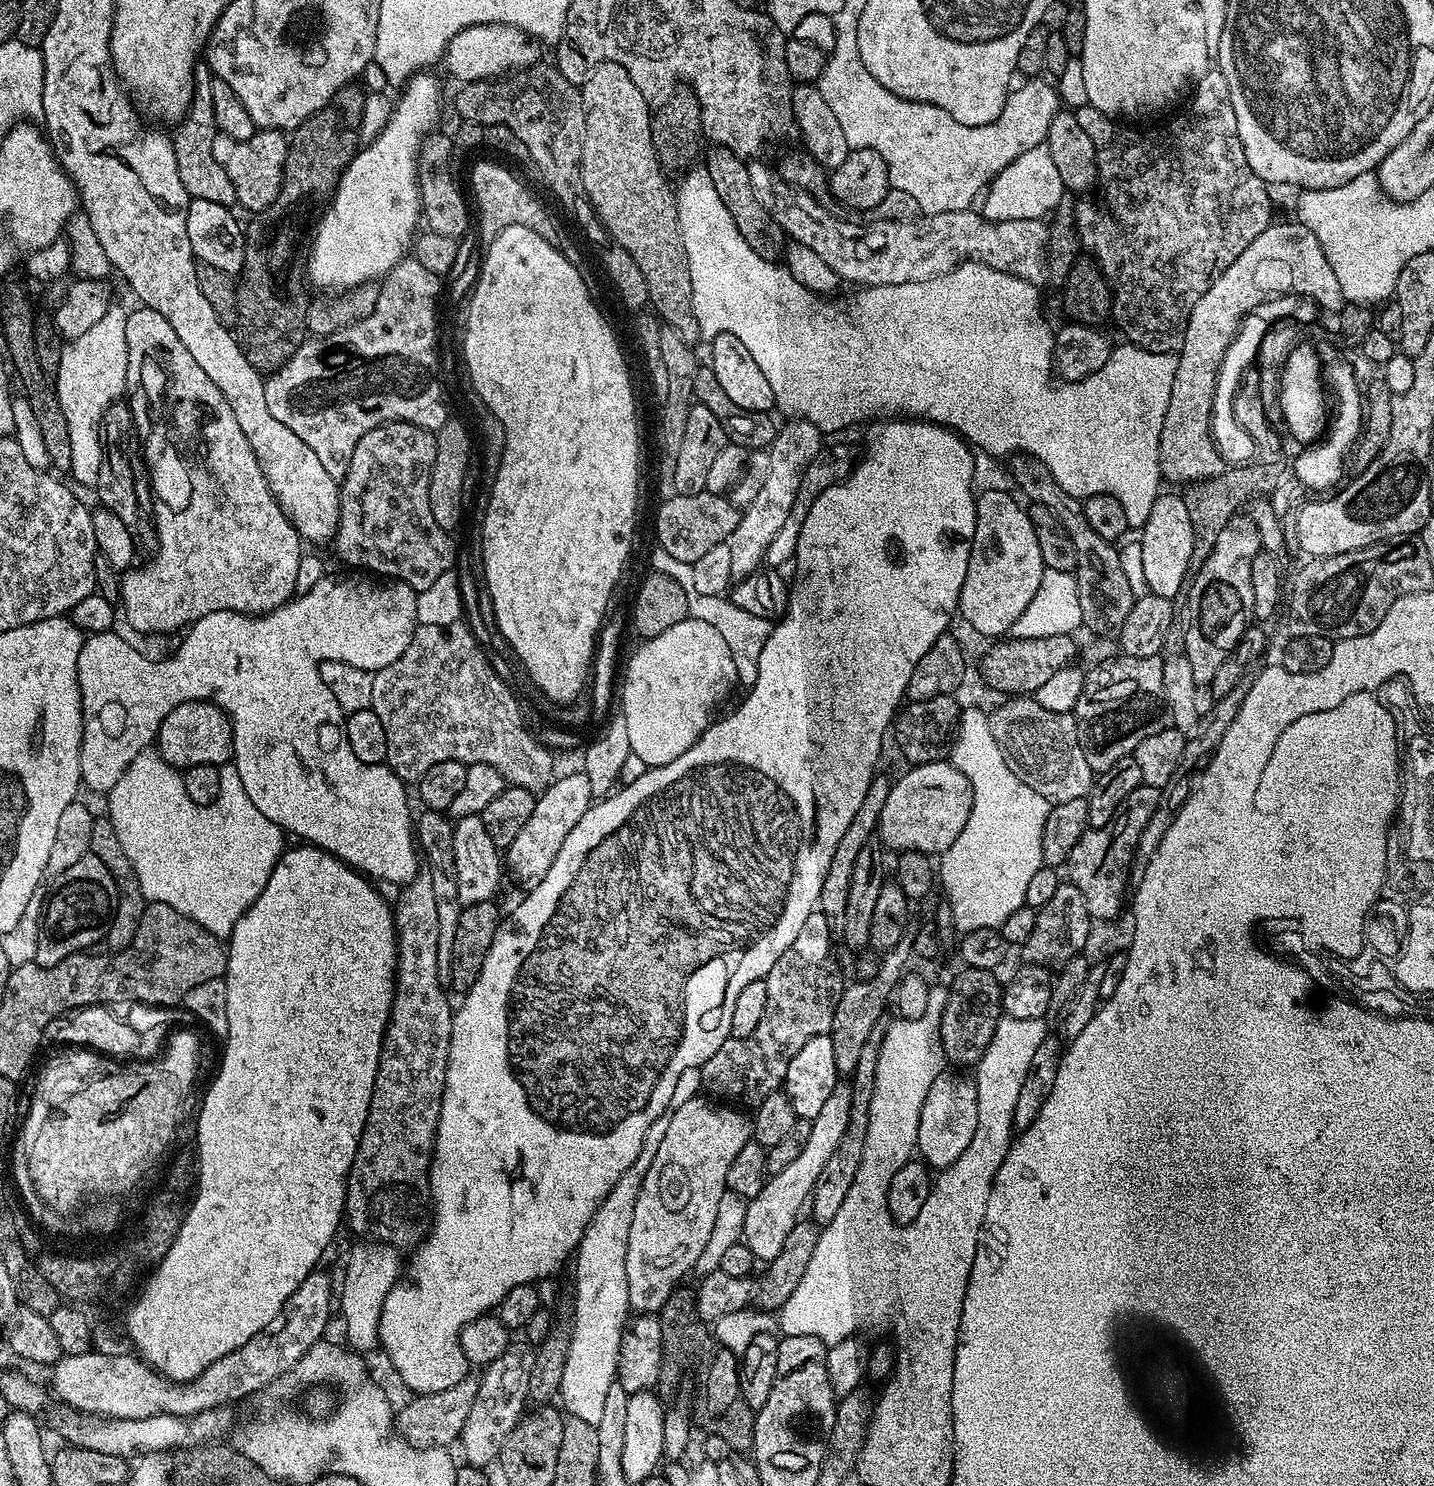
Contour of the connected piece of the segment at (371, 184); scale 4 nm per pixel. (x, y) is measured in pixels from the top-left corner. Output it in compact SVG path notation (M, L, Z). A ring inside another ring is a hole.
M425 70L423 72L417 72L415 76L408 79L407 84L404 85L402 91L397 95L401 96L398 98L395 97L392 113L384 129L373 140L367 141L366 146L361 147L357 151L356 157L348 163L348 167L344 169L344 172L340 176L335 196L332 197L330 203L323 209L322 215L319 217L319 220L321 220L320 225L316 228L316 237L312 240L312 253L309 256L307 253L306 256L306 276L313 285L316 283L320 288L342 288L340 290L358 288L360 285L376 282L387 276L393 266L399 264L401 260L409 255L410 249L414 244L414 237L418 232L416 223L419 225L422 220L420 183L416 181L416 159L420 157L420 145L423 144L425 135L431 133L435 129L432 127L440 120L440 92L436 89L435 82L432 81L432 74L431 71Z

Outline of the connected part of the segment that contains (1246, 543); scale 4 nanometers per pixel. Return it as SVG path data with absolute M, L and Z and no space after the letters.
M1237 514L1218 533L1210 558L1195 569L1188 592L1188 624L1184 629L1184 655L1190 660L1194 682L1211 685L1215 672L1226 662L1236 644L1249 631L1254 620L1254 590L1250 586L1250 562L1262 550L1258 526L1251 515Z

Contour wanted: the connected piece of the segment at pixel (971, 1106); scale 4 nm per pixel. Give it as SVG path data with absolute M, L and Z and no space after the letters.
M944 1070L934 1078L927 1091L919 1114L917 1151L921 1159L934 1170L946 1170L970 1146L978 1126L978 1094L976 1081L971 1075Z

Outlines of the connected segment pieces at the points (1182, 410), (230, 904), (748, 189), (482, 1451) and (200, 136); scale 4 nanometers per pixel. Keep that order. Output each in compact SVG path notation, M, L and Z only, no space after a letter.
M1273 222L1266 230L1262 230L1262 234L1258 234L1258 238L1254 238L1254 242L1250 242L1250 246L1246 246L1246 250L1242 250L1242 254L1238 254L1238 258L1234 258L1230 266L1226 266L1224 273L1210 285L1206 294L1198 298L1194 310L1190 310L1184 341L1176 356L1176 373L1170 398L1172 408L1168 408L1168 424L1164 424L1165 471L1162 476L1167 481L1190 486L1197 482L1212 480L1226 470L1226 463L1212 438L1212 403L1222 358L1248 313L1257 311L1263 305L1260 304L1263 300L1268 302L1281 296L1302 296L1306 300L1313 300L1317 309L1324 311L1325 308L1332 314L1339 314L1344 309L1346 301L1342 294L1342 286L1338 286L1338 278L1334 278L1334 270L1330 270L1330 262L1326 262L1326 254L1318 238L1314 238L1314 234L1306 225L1299 222L1291 223Z
M145 750L138 759L130 762L122 778L118 778L112 791L107 793L106 800L107 819L111 820L114 834L118 834L118 842L122 842L122 850L126 850L126 858L130 858L134 866L145 901L174 906L178 914L186 914L186 918L221 938L232 935L238 918L242 918L258 894L262 894L274 866L280 861L281 852L286 848L278 844L242 846L240 838L234 838L232 828L226 830L218 826L218 814L212 814L203 804L190 802L183 775L152 750Z
M712 146L709 149L706 167L710 174L710 182L714 182L714 187L718 190L718 198L722 198L726 210L730 210L730 218L734 218L734 226L738 226L738 234L742 234L742 238L750 242L750 246L759 256L766 254L766 260L779 261L784 254L786 237L784 231L772 221L762 202L758 202L758 197L754 194L754 186L750 182L750 170L745 157L736 156L725 148Z
M512 1342L501 1357L487 1364L480 1376L478 1386L478 1398L474 1398L474 1406L470 1406L470 1414L466 1418L466 1426L462 1426L458 1448L464 1451L464 1456L469 1465L473 1468L487 1469L488 1463L495 1461L502 1450L502 1442L506 1442L506 1434L514 1430L514 1426L519 1422L521 1416L526 1411L529 1403L528 1383L530 1382L530 1370L534 1366L534 1348L527 1342Z
M207 63L196 65L196 82L192 85L192 101L183 120L175 125L172 136L174 158L178 162L178 178L186 186L189 197L194 200L218 202L229 206L237 203L236 187L230 182L224 167L214 158L214 138L218 135L216 124L216 92L212 89L214 77Z

